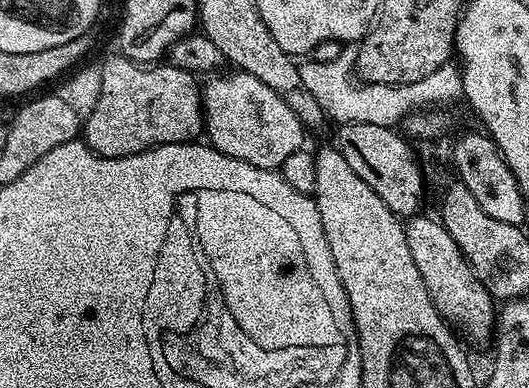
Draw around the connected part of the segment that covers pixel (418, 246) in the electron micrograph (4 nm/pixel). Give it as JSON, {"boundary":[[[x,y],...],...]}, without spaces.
{"boundary":[[[420,212],[408,217],[405,222],[413,264],[417,264],[417,272],[421,272],[425,288],[429,288],[429,296],[440,316],[456,327],[459,325],[473,341],[483,342],[486,338],[488,341],[492,337],[497,321],[496,307],[491,307],[492,296],[481,284],[481,280],[477,280],[461,248],[457,248],[457,240],[449,236],[449,232],[438,217],[426,218],[425,214]]]}

